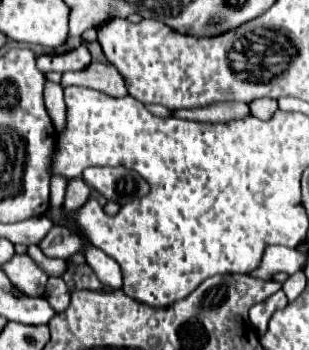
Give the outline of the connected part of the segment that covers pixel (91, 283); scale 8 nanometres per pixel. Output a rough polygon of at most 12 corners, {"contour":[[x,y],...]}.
{"contour":[[88,265],[74,267],[62,279],[74,289],[108,289]]}

